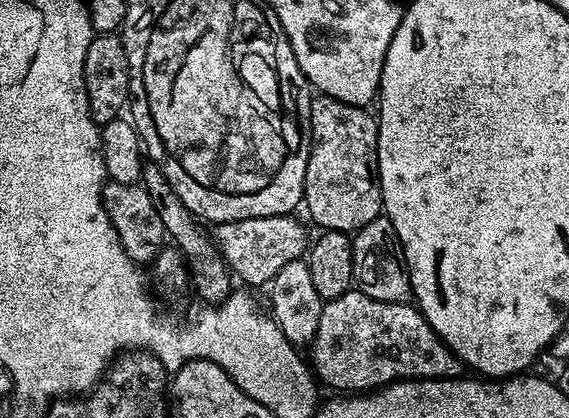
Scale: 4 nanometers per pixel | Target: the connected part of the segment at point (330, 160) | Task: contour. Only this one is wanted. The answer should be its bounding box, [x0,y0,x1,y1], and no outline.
[303,95,384,234]

